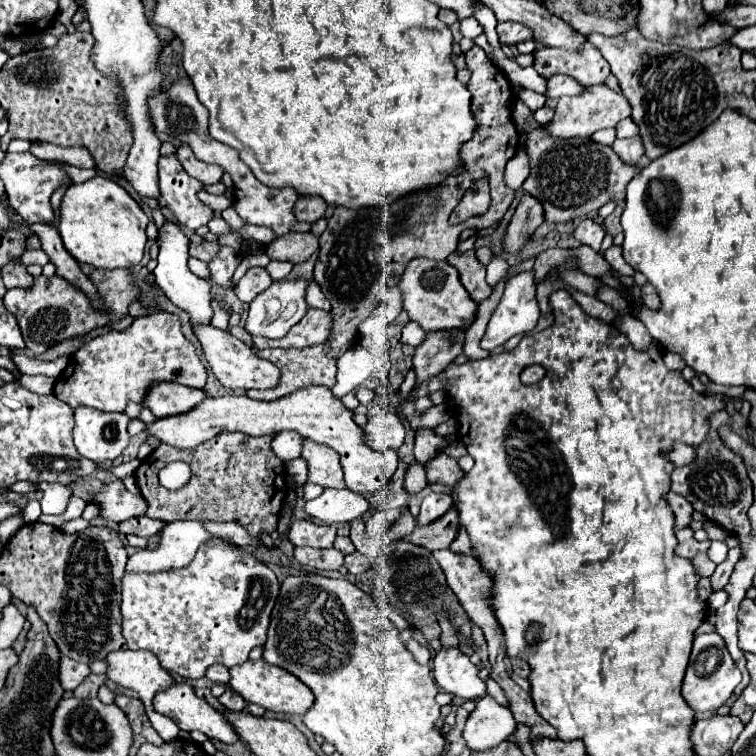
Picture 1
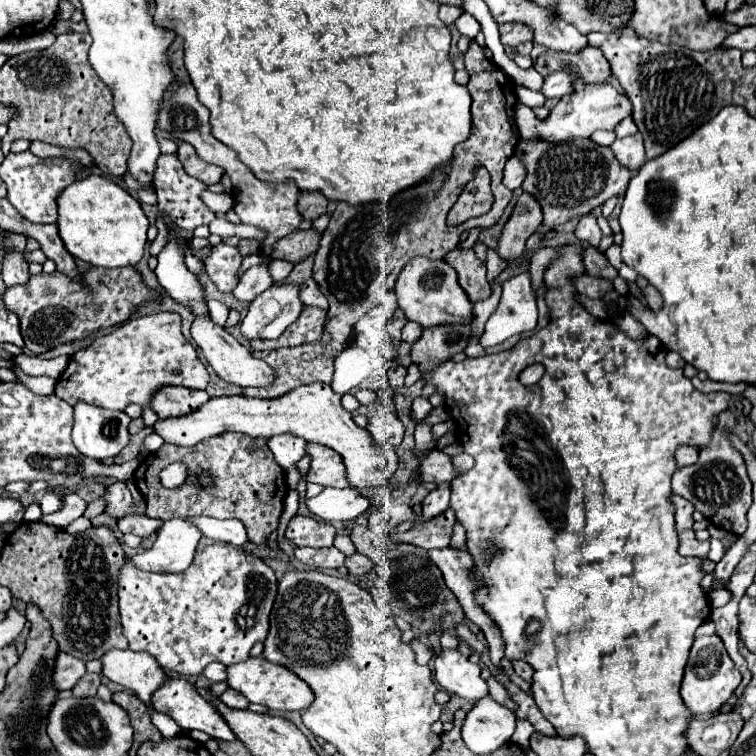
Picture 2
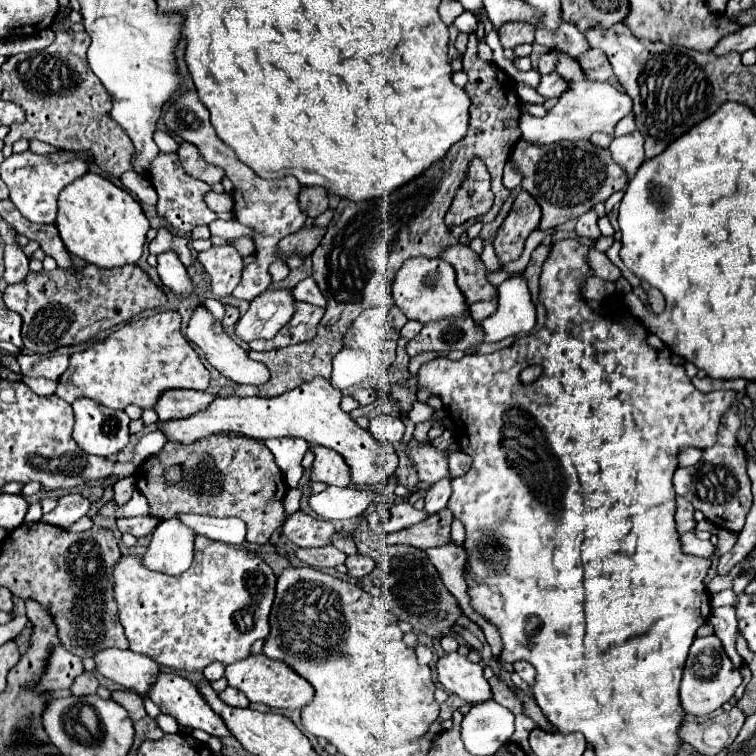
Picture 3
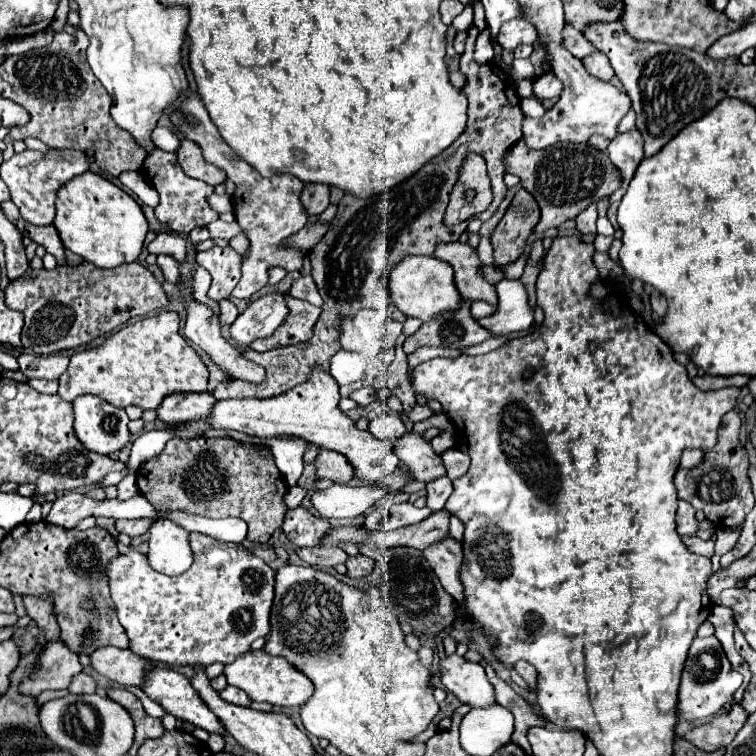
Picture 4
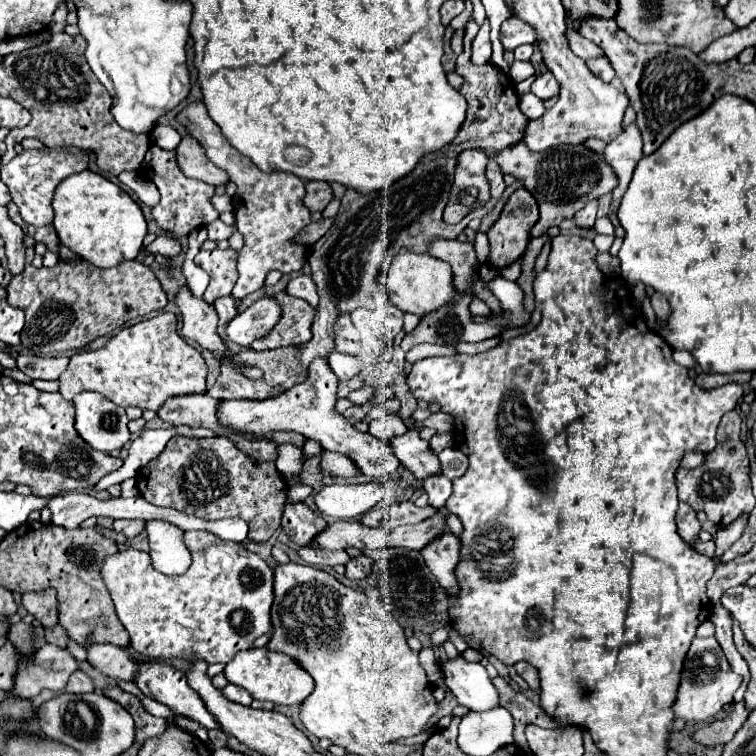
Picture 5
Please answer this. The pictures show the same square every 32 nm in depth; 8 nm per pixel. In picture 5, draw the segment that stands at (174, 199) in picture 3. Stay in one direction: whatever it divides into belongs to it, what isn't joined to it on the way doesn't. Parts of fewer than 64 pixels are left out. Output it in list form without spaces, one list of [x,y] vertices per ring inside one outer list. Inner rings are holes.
[[[156,144],[148,150],[142,166],[140,166],[140,172],[146,174],[146,178],[158,188],[160,192],[160,202],[158,206],[152,208],[152,214],[154,214],[154,220],[156,224],[166,230],[166,234],[172,234],[172,236],[186,236],[190,234],[194,228],[200,228],[200,226],[208,226],[210,222],[214,222],[218,218],[218,212],[216,208],[212,206],[210,198],[214,196],[214,186],[208,186],[206,182],[200,182],[200,180],[192,180],[192,178],[186,178],[176,162],[176,152],[168,152],[168,150],[162,150],[158,148]]]

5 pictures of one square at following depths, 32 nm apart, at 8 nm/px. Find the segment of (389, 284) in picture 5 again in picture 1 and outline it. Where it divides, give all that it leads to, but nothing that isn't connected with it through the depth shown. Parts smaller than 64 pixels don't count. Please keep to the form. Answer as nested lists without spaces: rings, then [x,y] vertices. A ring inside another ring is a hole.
[[[414,260],[408,266],[408,272],[404,272],[400,280],[404,310],[408,312],[410,320],[418,322],[426,332],[438,332],[438,330],[466,330],[474,320],[478,312],[478,304],[470,298],[470,294],[464,290],[458,270],[450,266],[446,260]]]

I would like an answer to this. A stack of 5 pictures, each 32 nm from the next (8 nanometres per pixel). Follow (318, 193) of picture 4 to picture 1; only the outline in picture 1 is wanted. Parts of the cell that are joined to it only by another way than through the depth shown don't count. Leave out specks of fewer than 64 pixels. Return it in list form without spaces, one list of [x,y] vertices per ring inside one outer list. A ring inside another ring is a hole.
[[[312,196],[312,200],[298,200],[294,204],[292,212],[294,212],[298,222],[310,222],[310,224],[314,224],[316,220],[320,220],[324,216],[326,206],[324,206],[324,202],[320,198]]]

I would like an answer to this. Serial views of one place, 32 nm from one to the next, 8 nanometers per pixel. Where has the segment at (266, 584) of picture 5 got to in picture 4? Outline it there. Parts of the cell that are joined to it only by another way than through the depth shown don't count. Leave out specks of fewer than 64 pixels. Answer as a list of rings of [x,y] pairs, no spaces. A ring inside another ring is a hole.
[[[192,532],[192,552],[194,562],[180,576],[164,576],[148,568],[144,554],[134,550],[112,560],[112,564],[108,564],[108,580],[120,624],[128,634],[130,650],[154,662],[190,668],[202,668],[212,662],[230,664],[238,656],[246,654],[256,638],[268,636],[270,632],[274,570],[244,546],[226,544],[198,532]]]

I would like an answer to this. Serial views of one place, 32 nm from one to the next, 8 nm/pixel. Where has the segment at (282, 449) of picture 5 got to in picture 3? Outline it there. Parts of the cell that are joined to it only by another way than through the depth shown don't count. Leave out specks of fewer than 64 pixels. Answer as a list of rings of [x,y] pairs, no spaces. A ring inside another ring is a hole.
[[[292,436],[272,438],[272,440],[263,440],[263,442],[268,444],[268,448],[274,452],[276,464],[284,472],[288,486],[296,488],[298,480],[302,478],[302,472],[304,472],[300,462],[308,450],[308,442],[300,440],[300,438],[292,438]]]

